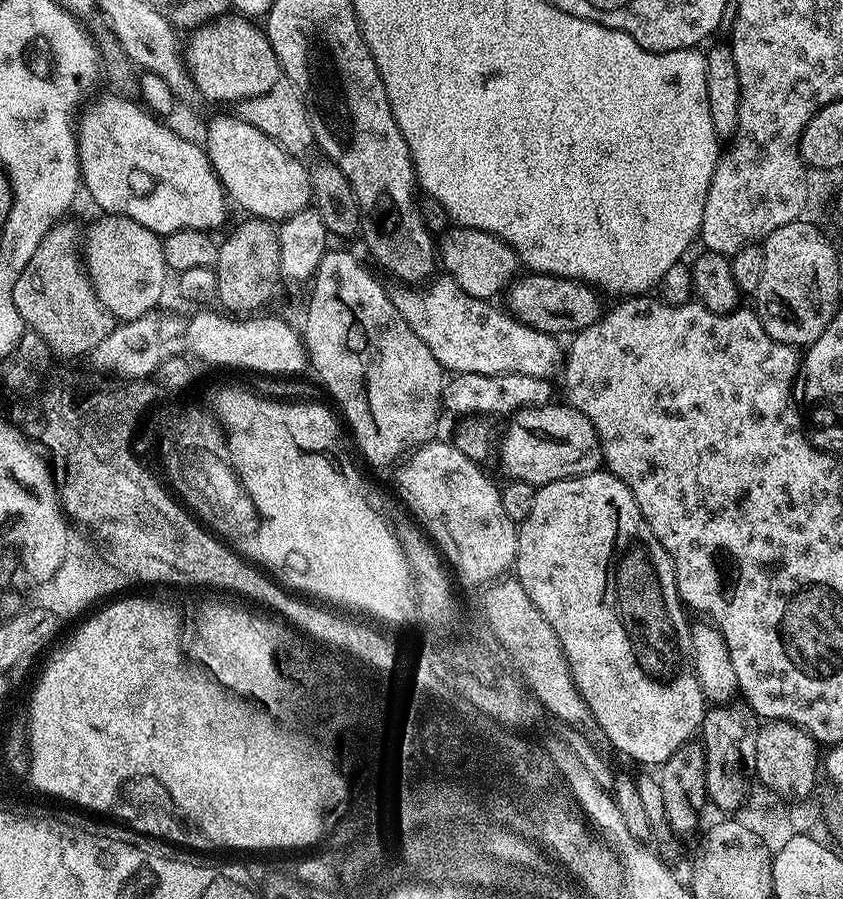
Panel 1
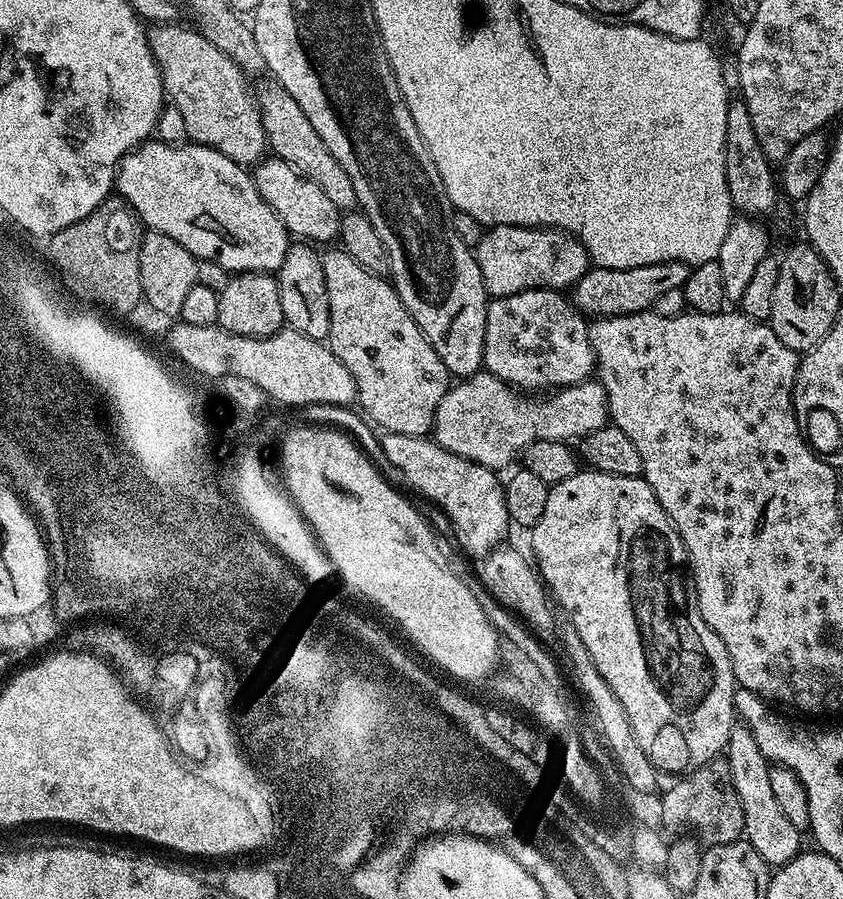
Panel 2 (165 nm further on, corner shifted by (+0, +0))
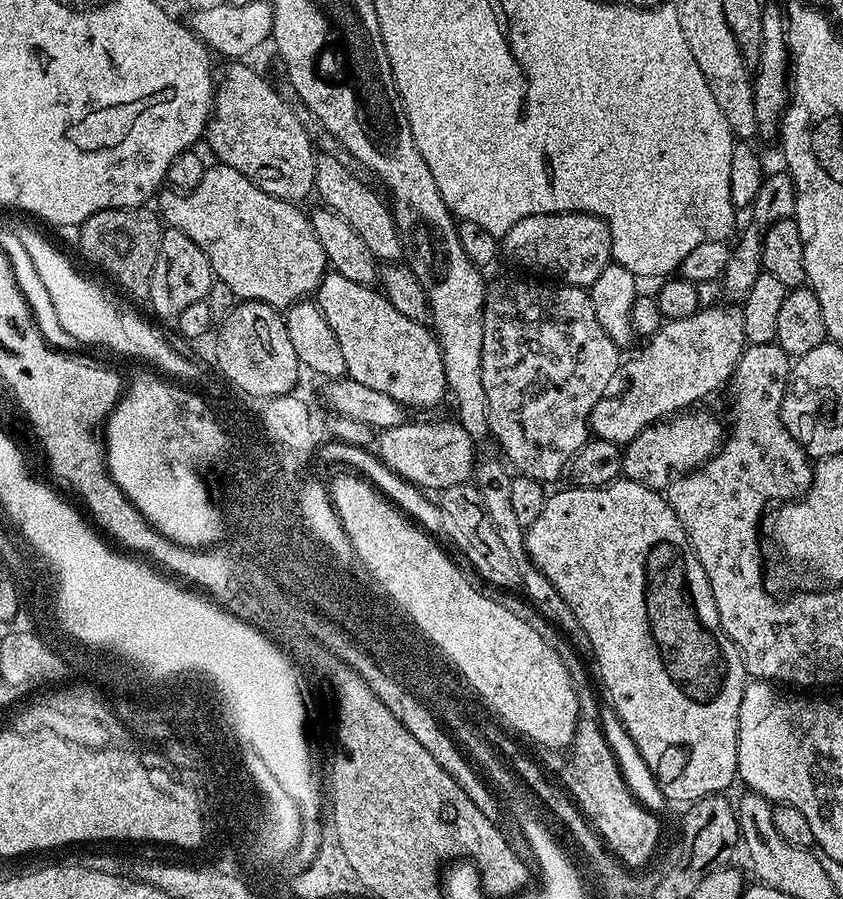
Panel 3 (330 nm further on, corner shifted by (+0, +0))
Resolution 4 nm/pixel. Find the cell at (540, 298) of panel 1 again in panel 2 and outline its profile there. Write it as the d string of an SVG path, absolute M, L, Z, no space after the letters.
M680 260L658 262L637 268L589 267L588 272L577 284L571 285L570 299L579 312L588 318L601 316L625 316L635 312L647 312L658 302L666 290L683 288L690 268Z

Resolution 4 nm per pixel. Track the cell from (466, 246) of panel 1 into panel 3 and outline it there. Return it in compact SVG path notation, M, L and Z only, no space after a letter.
M555 212L554 214L534 214L530 218L522 218L510 228L502 238L502 252L509 256L520 268L525 268L525 273L541 272L541 277L551 278L556 282L574 284L577 288L591 289L594 282L598 282L598 274L606 270L606 266L613 263L612 239L610 226L601 216L589 212Z

